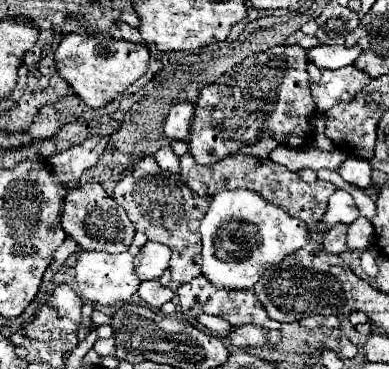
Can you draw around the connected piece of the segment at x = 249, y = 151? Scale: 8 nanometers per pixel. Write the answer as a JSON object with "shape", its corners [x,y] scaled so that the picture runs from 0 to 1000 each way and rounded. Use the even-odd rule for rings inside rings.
{"shape":[[[674,374],[668,385],[658,385],[658,390],[648,390],[648,396],[617,401],[617,417],[627,417],[627,423],[653,423],[653,428],[668,428],[668,423],[674,423],[674,428],[694,428],[694,412],[699,412],[710,396],[715,396],[710,385]]]}

